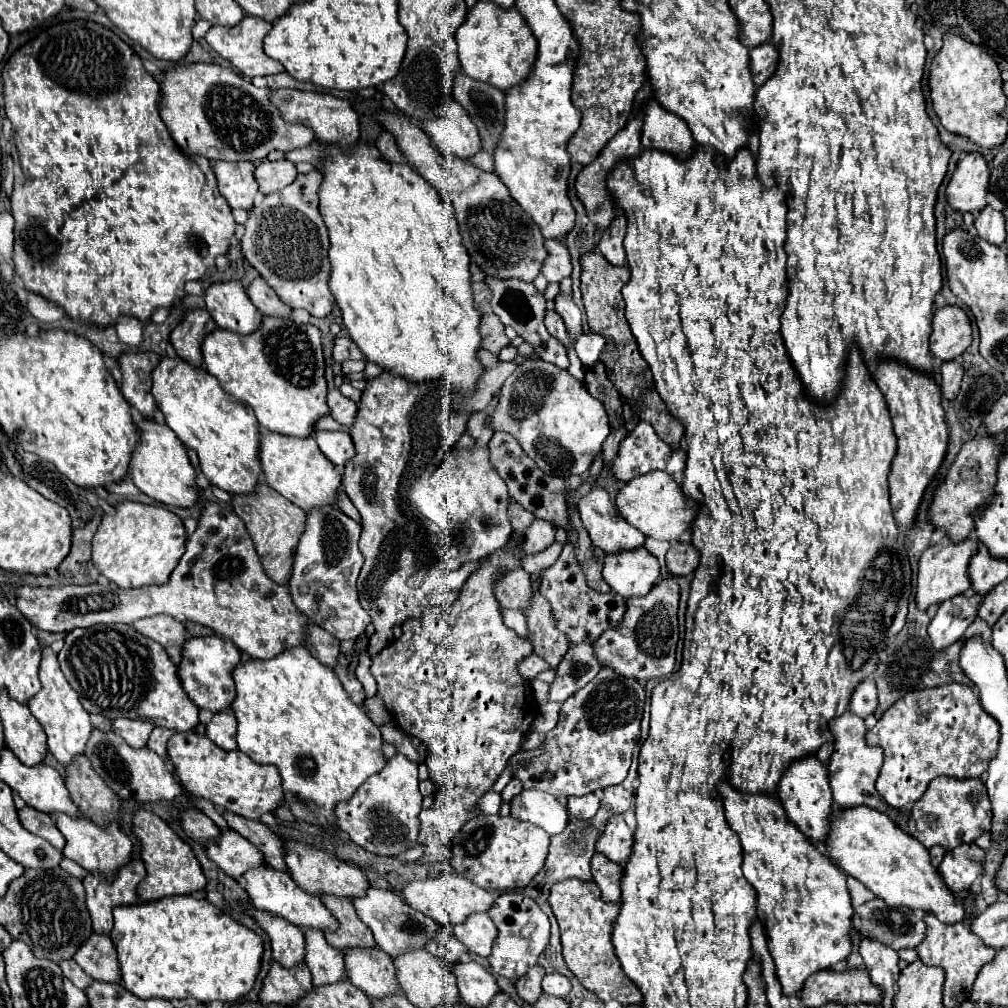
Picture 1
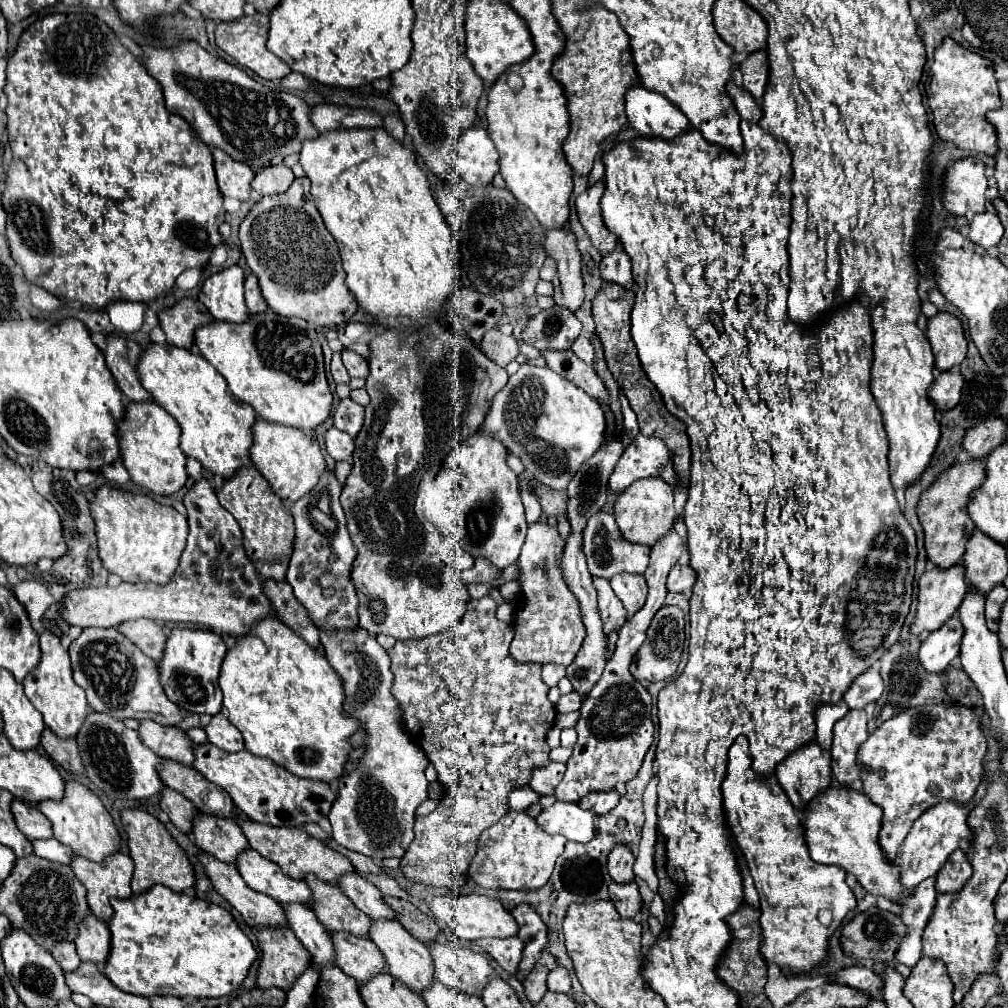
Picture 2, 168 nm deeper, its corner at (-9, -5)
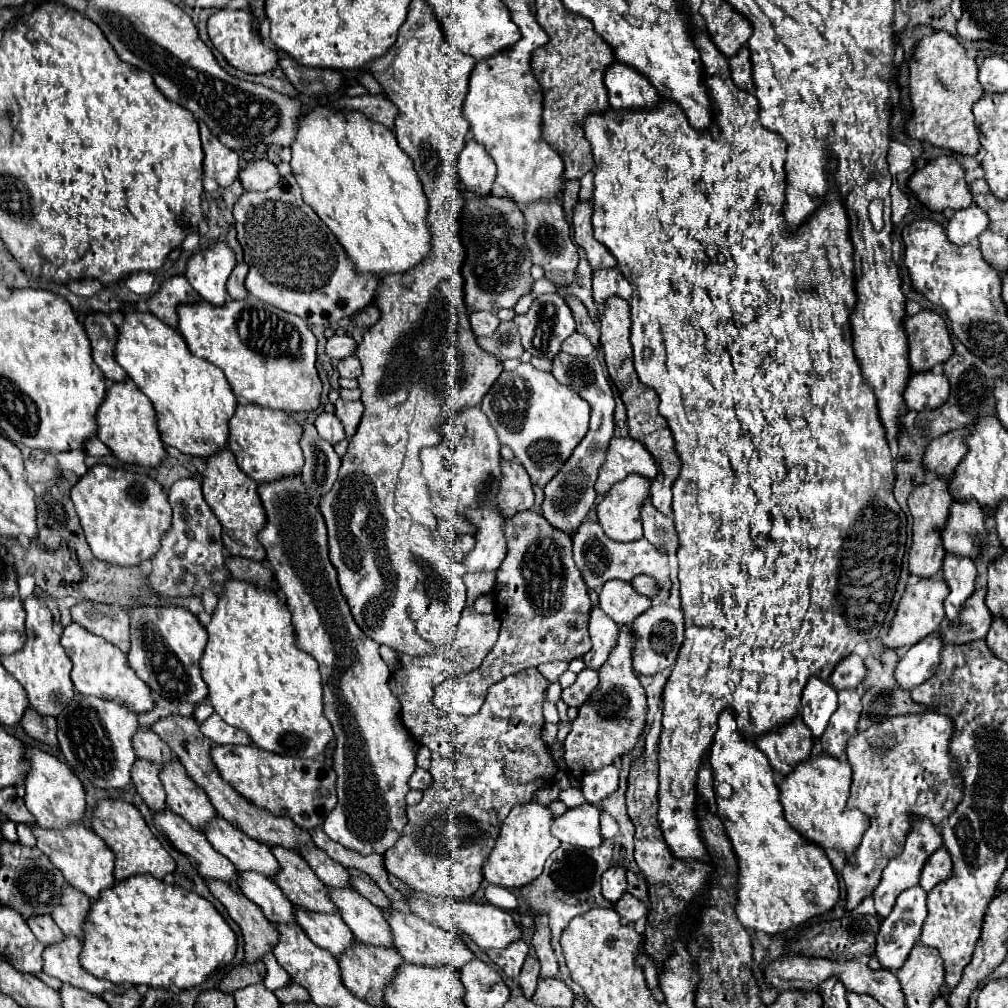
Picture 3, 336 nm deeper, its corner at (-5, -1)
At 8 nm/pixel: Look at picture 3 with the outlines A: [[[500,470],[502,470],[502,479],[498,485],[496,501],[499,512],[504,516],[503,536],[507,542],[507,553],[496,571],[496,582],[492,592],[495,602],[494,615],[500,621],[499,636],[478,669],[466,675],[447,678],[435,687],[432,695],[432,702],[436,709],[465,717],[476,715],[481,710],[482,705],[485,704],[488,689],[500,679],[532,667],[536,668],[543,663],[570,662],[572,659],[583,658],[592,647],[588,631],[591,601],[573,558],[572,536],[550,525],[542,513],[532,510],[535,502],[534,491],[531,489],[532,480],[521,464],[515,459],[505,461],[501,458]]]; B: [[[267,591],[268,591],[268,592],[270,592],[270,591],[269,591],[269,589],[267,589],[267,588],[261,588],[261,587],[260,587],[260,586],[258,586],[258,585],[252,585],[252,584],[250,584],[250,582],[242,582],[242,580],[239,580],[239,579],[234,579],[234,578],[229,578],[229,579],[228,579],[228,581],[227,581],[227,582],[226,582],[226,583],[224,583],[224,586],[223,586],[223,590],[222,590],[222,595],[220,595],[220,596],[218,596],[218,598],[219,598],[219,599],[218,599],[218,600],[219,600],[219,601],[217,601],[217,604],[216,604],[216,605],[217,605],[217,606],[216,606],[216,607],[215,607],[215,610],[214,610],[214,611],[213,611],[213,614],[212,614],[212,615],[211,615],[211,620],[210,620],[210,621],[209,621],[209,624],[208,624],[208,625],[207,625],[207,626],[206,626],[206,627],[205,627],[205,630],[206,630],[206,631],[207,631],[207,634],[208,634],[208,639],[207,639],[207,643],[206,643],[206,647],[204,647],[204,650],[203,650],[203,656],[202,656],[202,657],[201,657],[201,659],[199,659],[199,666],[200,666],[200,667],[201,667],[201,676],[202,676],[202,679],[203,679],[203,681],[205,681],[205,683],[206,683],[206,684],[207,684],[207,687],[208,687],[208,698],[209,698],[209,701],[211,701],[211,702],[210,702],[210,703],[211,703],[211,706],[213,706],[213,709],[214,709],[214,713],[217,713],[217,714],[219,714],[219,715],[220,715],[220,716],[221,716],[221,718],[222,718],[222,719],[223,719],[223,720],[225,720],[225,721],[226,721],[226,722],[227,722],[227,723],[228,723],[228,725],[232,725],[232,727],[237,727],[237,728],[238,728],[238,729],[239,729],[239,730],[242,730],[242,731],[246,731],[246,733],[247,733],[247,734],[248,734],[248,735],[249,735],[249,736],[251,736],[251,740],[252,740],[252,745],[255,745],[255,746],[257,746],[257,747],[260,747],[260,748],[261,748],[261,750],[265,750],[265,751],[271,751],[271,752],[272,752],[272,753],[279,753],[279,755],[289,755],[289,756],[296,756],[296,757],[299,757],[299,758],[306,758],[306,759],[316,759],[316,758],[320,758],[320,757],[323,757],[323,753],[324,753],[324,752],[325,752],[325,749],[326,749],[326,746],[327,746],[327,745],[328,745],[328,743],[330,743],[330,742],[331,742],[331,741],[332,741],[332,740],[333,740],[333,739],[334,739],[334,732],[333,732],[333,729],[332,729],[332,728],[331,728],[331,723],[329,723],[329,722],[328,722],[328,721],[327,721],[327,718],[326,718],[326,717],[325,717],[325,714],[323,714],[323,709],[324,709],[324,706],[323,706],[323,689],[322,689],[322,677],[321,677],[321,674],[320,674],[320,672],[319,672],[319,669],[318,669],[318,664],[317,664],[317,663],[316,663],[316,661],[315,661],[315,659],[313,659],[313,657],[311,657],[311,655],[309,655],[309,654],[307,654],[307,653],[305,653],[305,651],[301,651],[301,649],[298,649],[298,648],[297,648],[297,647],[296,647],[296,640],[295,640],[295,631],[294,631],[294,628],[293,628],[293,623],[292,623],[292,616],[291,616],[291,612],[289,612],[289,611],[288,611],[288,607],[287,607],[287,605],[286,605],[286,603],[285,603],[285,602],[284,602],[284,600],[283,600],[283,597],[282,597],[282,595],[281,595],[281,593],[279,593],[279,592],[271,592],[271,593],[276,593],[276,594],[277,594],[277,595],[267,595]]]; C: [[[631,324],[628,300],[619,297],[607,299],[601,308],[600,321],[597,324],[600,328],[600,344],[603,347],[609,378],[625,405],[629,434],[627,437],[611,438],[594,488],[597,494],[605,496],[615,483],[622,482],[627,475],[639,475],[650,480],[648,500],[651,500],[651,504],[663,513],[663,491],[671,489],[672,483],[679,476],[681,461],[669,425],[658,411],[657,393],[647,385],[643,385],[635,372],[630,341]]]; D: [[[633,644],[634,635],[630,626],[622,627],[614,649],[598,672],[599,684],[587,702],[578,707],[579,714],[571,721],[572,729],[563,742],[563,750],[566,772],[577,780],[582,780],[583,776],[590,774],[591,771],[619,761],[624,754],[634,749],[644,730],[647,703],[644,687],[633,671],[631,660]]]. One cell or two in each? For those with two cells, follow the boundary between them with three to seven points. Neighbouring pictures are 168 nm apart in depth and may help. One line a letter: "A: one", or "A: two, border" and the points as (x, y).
A: two, border (531, 509), (519, 510), (515, 514), (504, 518)
B: one
C: two, border (628, 436), (638, 440), (654, 460), (657, 474), (650, 480)
D: one

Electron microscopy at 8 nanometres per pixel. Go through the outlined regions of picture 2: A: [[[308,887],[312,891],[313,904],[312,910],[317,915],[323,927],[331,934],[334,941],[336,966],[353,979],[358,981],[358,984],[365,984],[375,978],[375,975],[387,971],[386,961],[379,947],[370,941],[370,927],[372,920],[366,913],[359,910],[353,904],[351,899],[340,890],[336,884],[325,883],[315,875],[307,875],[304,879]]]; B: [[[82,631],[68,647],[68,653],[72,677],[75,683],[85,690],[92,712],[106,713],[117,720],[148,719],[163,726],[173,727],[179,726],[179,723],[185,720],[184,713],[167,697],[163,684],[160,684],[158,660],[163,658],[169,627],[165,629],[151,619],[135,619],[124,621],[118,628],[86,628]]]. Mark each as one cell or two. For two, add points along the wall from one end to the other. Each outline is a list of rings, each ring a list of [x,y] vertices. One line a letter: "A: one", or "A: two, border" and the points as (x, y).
A: two, border (331, 934), (342, 931), (369, 939)
B: two, border (117, 629), (142, 652), (157, 661)

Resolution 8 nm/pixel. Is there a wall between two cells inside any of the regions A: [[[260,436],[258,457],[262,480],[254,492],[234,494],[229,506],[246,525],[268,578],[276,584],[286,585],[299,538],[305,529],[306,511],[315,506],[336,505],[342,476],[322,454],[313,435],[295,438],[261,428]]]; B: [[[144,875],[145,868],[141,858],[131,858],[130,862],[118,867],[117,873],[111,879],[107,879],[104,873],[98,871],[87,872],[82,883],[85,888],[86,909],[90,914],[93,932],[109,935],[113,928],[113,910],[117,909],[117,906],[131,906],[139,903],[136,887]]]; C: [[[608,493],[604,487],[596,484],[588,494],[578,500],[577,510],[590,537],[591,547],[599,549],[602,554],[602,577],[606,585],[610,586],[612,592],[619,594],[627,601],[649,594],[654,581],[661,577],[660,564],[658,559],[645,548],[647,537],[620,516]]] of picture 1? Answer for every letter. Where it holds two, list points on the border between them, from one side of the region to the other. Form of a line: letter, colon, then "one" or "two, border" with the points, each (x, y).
A: two, border (262, 480), (283, 497), (289, 499), (305, 511)
B: one
C: two, border (644, 547), (630, 550), (622, 549), (619, 552), (602, 555)

